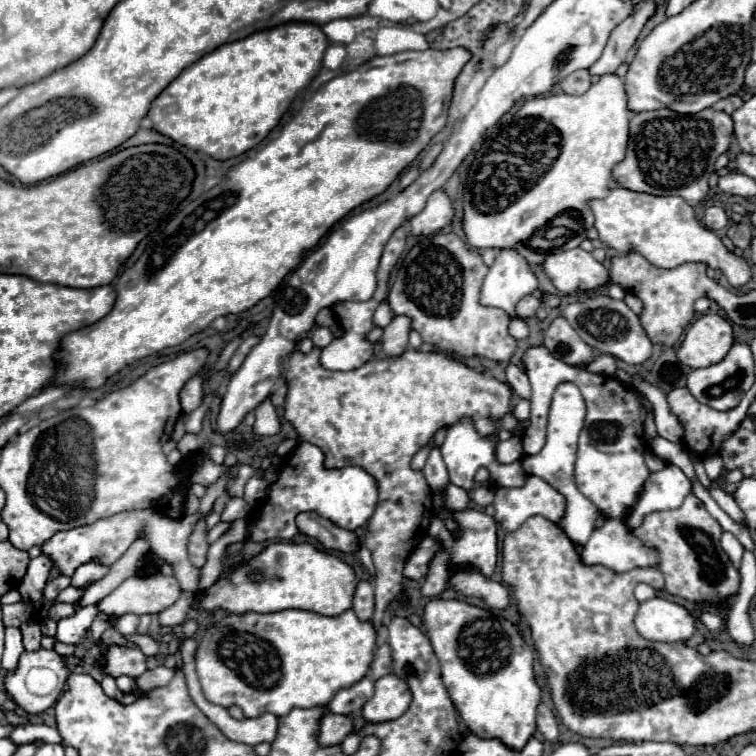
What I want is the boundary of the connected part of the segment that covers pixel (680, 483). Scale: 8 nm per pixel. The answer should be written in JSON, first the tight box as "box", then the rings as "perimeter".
{"box":[627,465,691,529],"perimeter":[[[665,465],[661,471],[655,471],[645,481],[645,491],[629,513],[627,529],[637,529],[641,519],[653,511],[677,509],[683,499],[689,495],[691,483],[683,471],[675,465]]]}

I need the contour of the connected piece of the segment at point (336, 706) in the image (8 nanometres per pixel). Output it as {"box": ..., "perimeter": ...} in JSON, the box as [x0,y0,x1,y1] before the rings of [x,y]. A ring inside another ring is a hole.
{"box":[327,677,373,715],"perimeter":[[[363,677],[359,683],[355,683],[349,689],[341,689],[335,693],[335,697],[331,699],[331,703],[327,705],[327,709],[331,713],[341,713],[341,715],[349,715],[353,711],[359,711],[365,701],[369,701],[373,695],[373,681]]]}

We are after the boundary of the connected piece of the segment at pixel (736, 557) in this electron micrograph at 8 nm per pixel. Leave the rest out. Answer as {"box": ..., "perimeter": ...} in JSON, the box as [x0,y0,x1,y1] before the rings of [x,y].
{"box":[721,531,743,567],"perimeter":[[[723,531],[723,535],[721,535],[721,547],[729,555],[729,559],[735,563],[735,567],[739,567],[741,555],[743,555],[743,545],[731,533]]]}

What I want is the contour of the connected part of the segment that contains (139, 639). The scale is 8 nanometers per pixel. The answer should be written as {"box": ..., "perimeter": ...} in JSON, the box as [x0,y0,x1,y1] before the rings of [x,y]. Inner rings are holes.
{"box":[125,633,159,657],"perimeter":[[[133,633],[133,635],[125,635],[125,639],[131,641],[131,643],[135,643],[145,653],[145,657],[155,657],[159,653],[159,643],[153,641],[149,635]]]}

